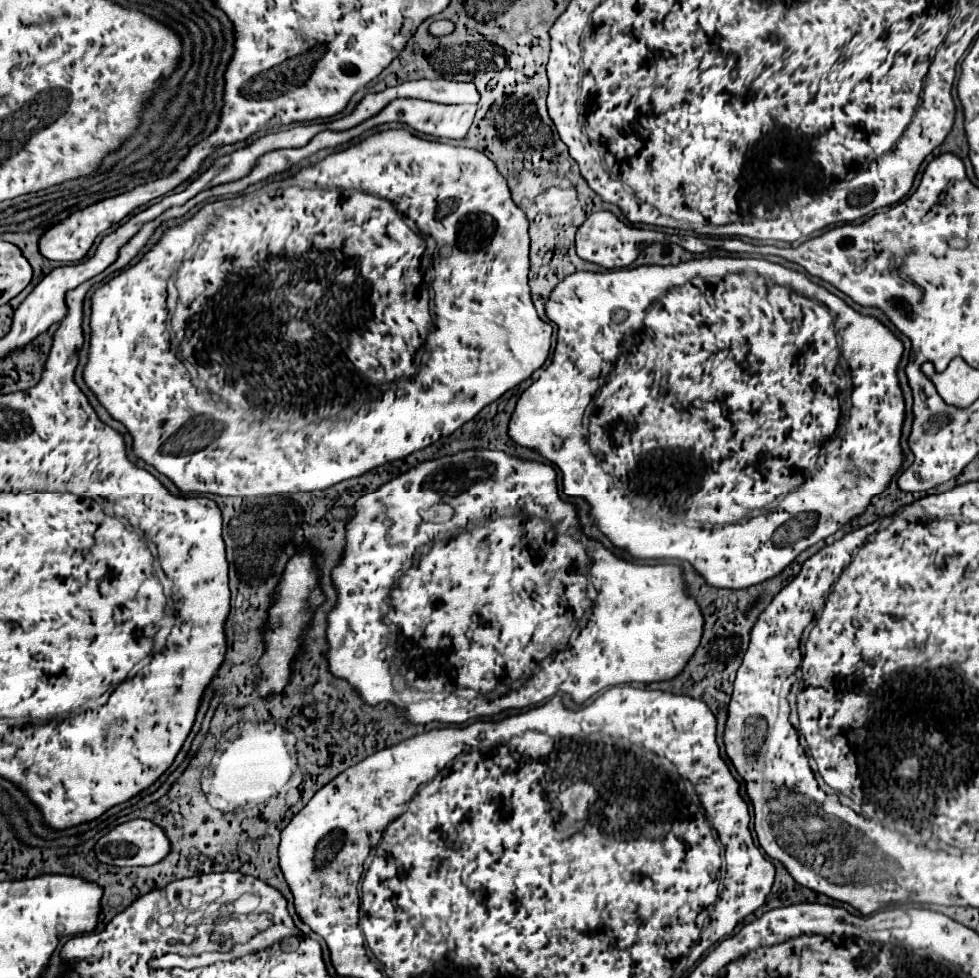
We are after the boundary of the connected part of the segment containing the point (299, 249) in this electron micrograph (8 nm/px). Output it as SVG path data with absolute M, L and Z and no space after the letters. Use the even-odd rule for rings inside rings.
M388 129L388 131L376 133L376 135L372 135L372 137L364 139L364 141L360 141L360 143L348 147L346 151L340 151L340 153L334 153L334 155L326 157L322 163L316 163L316 165L312 165L312 167L302 169L296 177L290 177L286 180L284 179L272 183L272 193L266 189L266 191L258 191L258 193L254 193L254 195L236 197L234 201L206 203L204 209L202 209L196 217L192 217L192 219L186 221L184 225L178 225L178 227L170 229L170 231L154 245L154 249L148 251L148 253L142 257L140 263L128 267L126 271L122 271L122 275L114 277L110 283L106 283L104 287L100 287L100 289L92 295L90 361L88 361L88 365L86 365L84 379L86 379L86 383L90 385L90 389L96 393L96 397L100 399L100 403L106 407L106 411L108 411L114 419L118 419L120 423L126 425L126 429L128 429L130 435L134 437L134 451L136 451L136 455L138 455L140 459L148 461L150 465L154 465L160 473L168 475L168 477L176 483L176 487L178 487L180 491L184 491L184 493L192 493L192 491L194 491L194 493L214 493L214 495L224 495L224 497L256 497L256 495L276 495L276 493L296 493L296 491L328 489L328 487L332 487L332 485L336 485L336 483L340 483L340 481L344 481L344 479L358 477L358 475L362 475L362 473L366 473L366 471L370 471L370 469L374 469L374 467L380 467L380 465L384 465L384 463L388 463L388 461L404 459L406 455L410 455L410 453L414 453L414 451L418 451L418 449L428 447L430 443L438 441L440 437L454 433L454 431L456 431L458 427L462 427L466 421L474 419L486 405L490 405L490 403L496 401L500 395L504 395L508 389L512 389L512 387L516 387L518 383L522 383L524 379L528 379L538 367L544 365L544 361L546 361L548 355L550 355L552 327L550 327L548 323L544 323L544 321L536 315L536 309L534 309L532 299L530 299L530 286L528 283L528 275L530 273L529 226L530 224L528 219L526 219L526 215L524 215L524 211L518 209L518 205L516 205L516 203L512 201L512 197L510 197L510 189L508 189L508 185L506 185L506 179L498 173L496 165L494 165L486 155L482 155L480 151L476 151L476 149L466 149L466 147L456 147L456 145L446 145L446 143L438 143L438 141L426 141L426 139L420 139L420 137L416 137L416 135L412 135L412 133L404 131L404 129ZM402 215L406 215L406 217L414 223L414 227L416 227L420 233L422 233L422 231L424 231L424 233L428 231L428 235L436 241L436 253L432 255L436 279L434 279L434 271L430 269L430 265L428 265L428 261L426 261L426 243L424 243L424 239L422 239L414 229L410 229L410 227L404 223ZM198 235L202 235L202 243L198 245L196 255L194 255L192 259L186 259L186 261L184 261L184 253L192 247L192 243L196 241ZM172 275L176 275L176 287L178 287L178 291L180 291L180 297L178 297L178 307L176 307L176 311L172 311L172 317L170 317L170 323L168 323L168 307L166 307L168 289L166 289L166 287L168 287L168 283L172 281ZM430 283L432 283L432 287L434 287L434 323L432 323L432 329L430 329L430 321L432 321L432 319L430 319L430 311L428 311L428 301L430 301L428 287L430 287ZM168 329L172 331L172 343L178 347L178 351L182 353L184 361L194 367L198 379L210 383L210 391L214 391L214 393L210 393L210 391L204 389L204 387L194 387L186 363L180 359L180 353L178 353L176 349L172 349L172 345L170 345L170 333L168 333ZM348 335L360 335L360 379L356 379L356 375L352 375L352 363L348 363L348 351L342 351L342 341L348 341ZM426 337L428 337L428 353L430 353L430 357L428 357L428 363L424 363L424 367L420 367L420 371L418 371L418 365L420 365L422 353L424 353L424 345L426 345ZM352 383L360 383L360 403L366 403L366 405L360 407L360 409L356 409L356 411L352 411L352 415L350 415L350 413L348 413L348 399L344 399L344 391L348 391L348 387L352 387ZM302 401L304 401L304 403L310 401L310 411L308 411L308 415L312 417L312 419L310 419L312 423L308 423L308 425L304 425L302 429L296 431L296 407L302 407L302 409L304 409L304 403L302 403Z

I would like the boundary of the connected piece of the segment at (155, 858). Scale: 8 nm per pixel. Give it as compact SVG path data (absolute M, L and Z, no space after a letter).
M132 819L122 825L116 825L104 837L100 837L94 845L94 853L100 863L118 865L118 867L134 867L134 865L154 865L162 861L170 851L170 843L164 831L146 819Z

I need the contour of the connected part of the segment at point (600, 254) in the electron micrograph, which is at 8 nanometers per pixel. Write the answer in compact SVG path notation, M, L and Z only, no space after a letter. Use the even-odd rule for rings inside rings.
M598 211L598 213L592 213L590 219L584 221L584 225L580 225L580 229L576 233L576 253L582 259L602 265L606 269L628 267L638 257L638 251L640 251L638 243L652 243L656 239L660 239L660 237L652 229L640 229L640 227L626 225L614 213Z

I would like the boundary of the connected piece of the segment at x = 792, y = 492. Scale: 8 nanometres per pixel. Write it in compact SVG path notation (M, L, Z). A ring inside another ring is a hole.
M702 257L702 259L692 259L692 261L686 261L686 263L678 263L678 265L640 265L640 267L632 267L632 269L618 269L618 271L604 271L604 273L592 273L592 271L576 271L576 273L572 273L572 275L568 275L568 277L564 277L554 289L552 289L552 293L550 293L550 297L548 297L548 303L546 303L546 315L548 315L548 319L550 321L554 321L556 325L558 325L558 343L556 343L556 349L554 349L554 357L552 357L552 363L546 367L546 371L538 377L538 381L536 383L532 383L522 395L520 395L520 399L518 399L518 403L516 403L516 409L514 409L514 413L512 413L512 417L510 417L510 423L508 423L508 435L510 435L510 439L514 441L514 443L518 443L520 447L526 447L526 449L532 449L532 451L536 451L538 455L542 455L544 459L548 459L550 463L554 463L554 465L558 465L558 469L562 471L562 487L564 487L564 493L568 495L568 497L582 497L588 505L590 505L590 509L588 509L588 515L594 519L594 525L598 527L598 531L602 533L602 535L606 535L610 541L612 541L612 545L616 547L616 549L622 549L622 551L626 551L626 553L630 553L634 559L642 559L642 560L663 560L663 559L676 559L677 562L681 563L682 561L687 561L694 567L694 571L706 581L706 585L710 585L710 587L716 587L716 589L746 589L746 587L752 587L752 585L758 585L758 583L764 583L766 579L772 579L772 577L776 577L778 573L782 573L804 549L808 549L810 545L814 545L814 543L818 543L818 541L824 541L828 535L832 535L832 533L836 533L842 525L846 525L850 519L854 519L854 517L858 517L860 513L864 513L866 511L866 507L870 505L870 501L872 501L872 497L876 497L876 495L880 495L884 489L888 489L888 485L890 485L890 481L892 481L892 477L898 473L898 469L902 467L902 463L904 463L904 451L902 451L902 447L900 447L900 437L902 437L902 425L904 425L904 395L902 395L902 389L900 389L900 383L898 383L898 365L900 365L900 359L902 359L902 353L904 353L904 345L902 345L902 341L886 327L886 325L882 325L878 319L874 319L874 317L870 317L870 315L862 315L862 313L858 313L858 311L854 311L850 305L844 305L844 307L840 307L840 309L832 309L836 315L838 315L838 319L836 319L836 327L834 327L834 317L832 317L832 313L828 311L828 303L818 303L816 299L810 299L810 297L804 297L804 295L800 295L800 293L796 293L796 291L792 291L790 287L782 287L782 285L774 285L774 283L768 283L766 279L770 279L770 277L776 277L776 279L786 279L786 275L788 275L788 267L782 267L782 265L778 265L778 263L772 263L772 261L766 261L766 259L744 259L744 257ZM740 269L758 269L760 271L760 275L756 275L756 273L728 273L728 275L724 275L724 271L740 271ZM618 313L624 313L624 317L620 317ZM630 327L640 327L638 331L632 331L632 333L628 333L630 331ZM840 349L842 349L842 355L844 355L844 359L848 359L848 365L844 367L844 365L840 365ZM852 391L852 395L850 395L850 399L852 399L852 409L850 409L850 419L848 419L848 433L846 433L846 437L844 437L844 441L840 443L840 447L838 449L828 449L828 445L830 445L830 441L834 441L834 437L836 437L836 431L838 431L838 423L840 423L840 417L842 417L842 409L844 409L844 393L850 393ZM584 409L586 409L586 415L588 415L588 429L584 427L584 423L582 423L582 417L584 417ZM644 475L648 477L648 483L656 483L656 481L660 481L660 477L658 475L662 475L662 485L648 485L646 489L642 489L644 487ZM752 511L760 511L758 515L752 515L752 519L748 519L748 523L738 523L738 521L742 521L742 519L746 519ZM800 513L816 513L816 515L802 515L802 521L790 521L790 519L794 519L794 517L798 517ZM696 523L708 523L708 525L726 525L728 523L728 527L692 527L692 525L696 525ZM788 525L788 531L784 531L784 533L780 533L778 535L778 531L782 529L782 527L786 527Z

